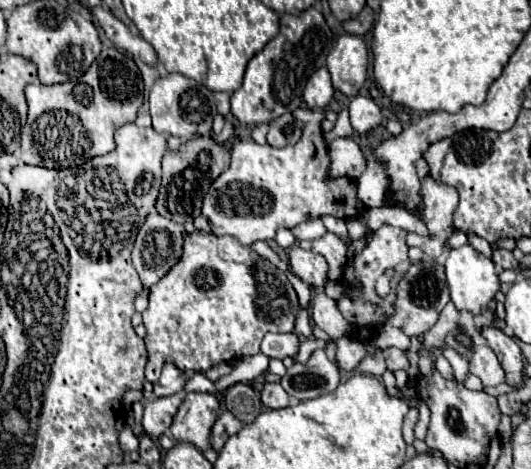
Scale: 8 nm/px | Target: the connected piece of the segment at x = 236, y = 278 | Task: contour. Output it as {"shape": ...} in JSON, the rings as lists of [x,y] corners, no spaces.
{"shape":[[[203,229],[185,233],[183,237],[183,255],[175,267],[149,289],[149,305],[143,311],[143,325],[147,329],[145,347],[147,347],[147,369],[145,377],[151,383],[157,383],[163,363],[175,363],[175,367],[191,369],[205,373],[221,361],[233,361],[243,355],[259,353],[259,343],[269,331],[289,333],[295,325],[297,315],[297,295],[287,279],[287,275],[269,265],[267,259],[259,257],[251,247],[245,247],[233,235],[213,235]]]}

